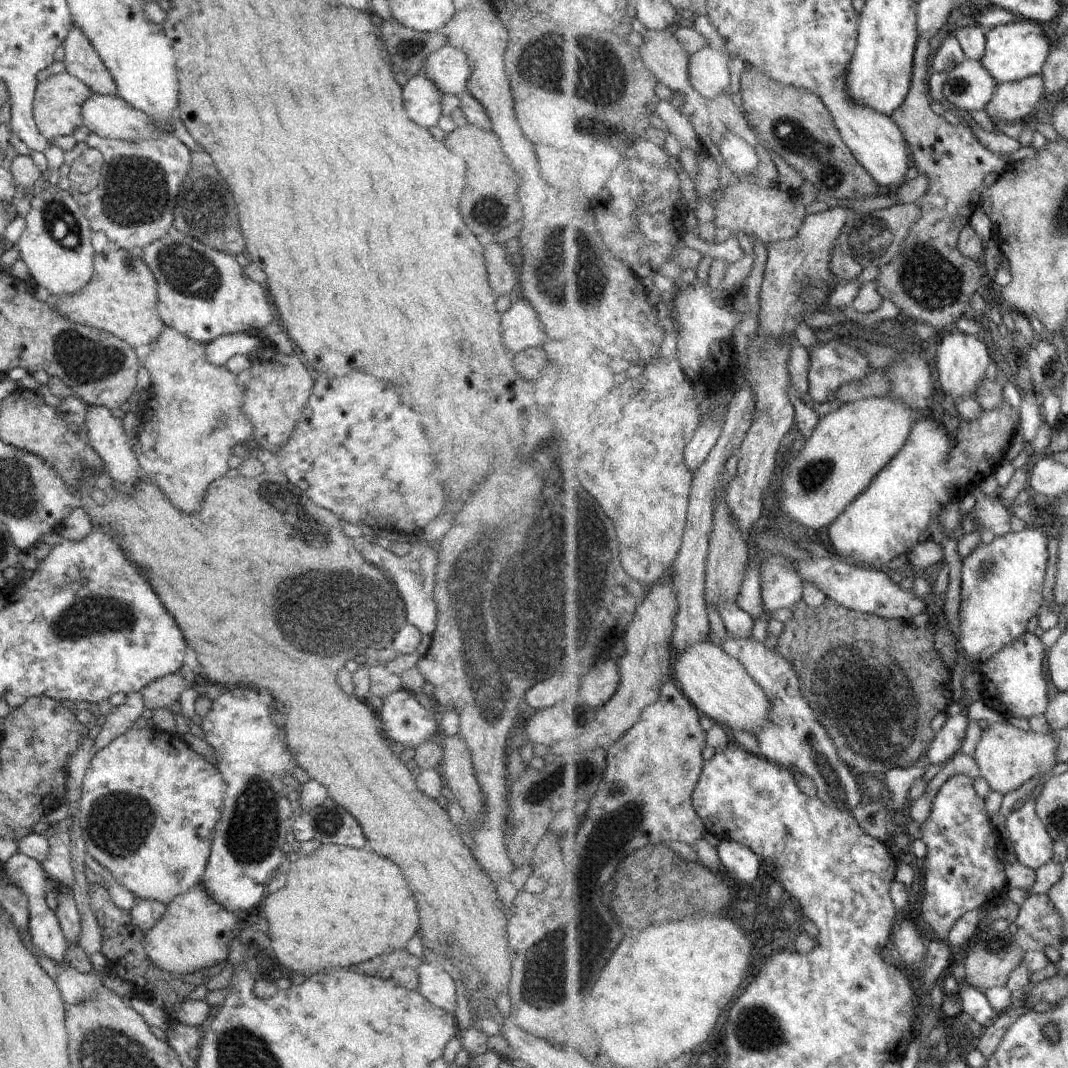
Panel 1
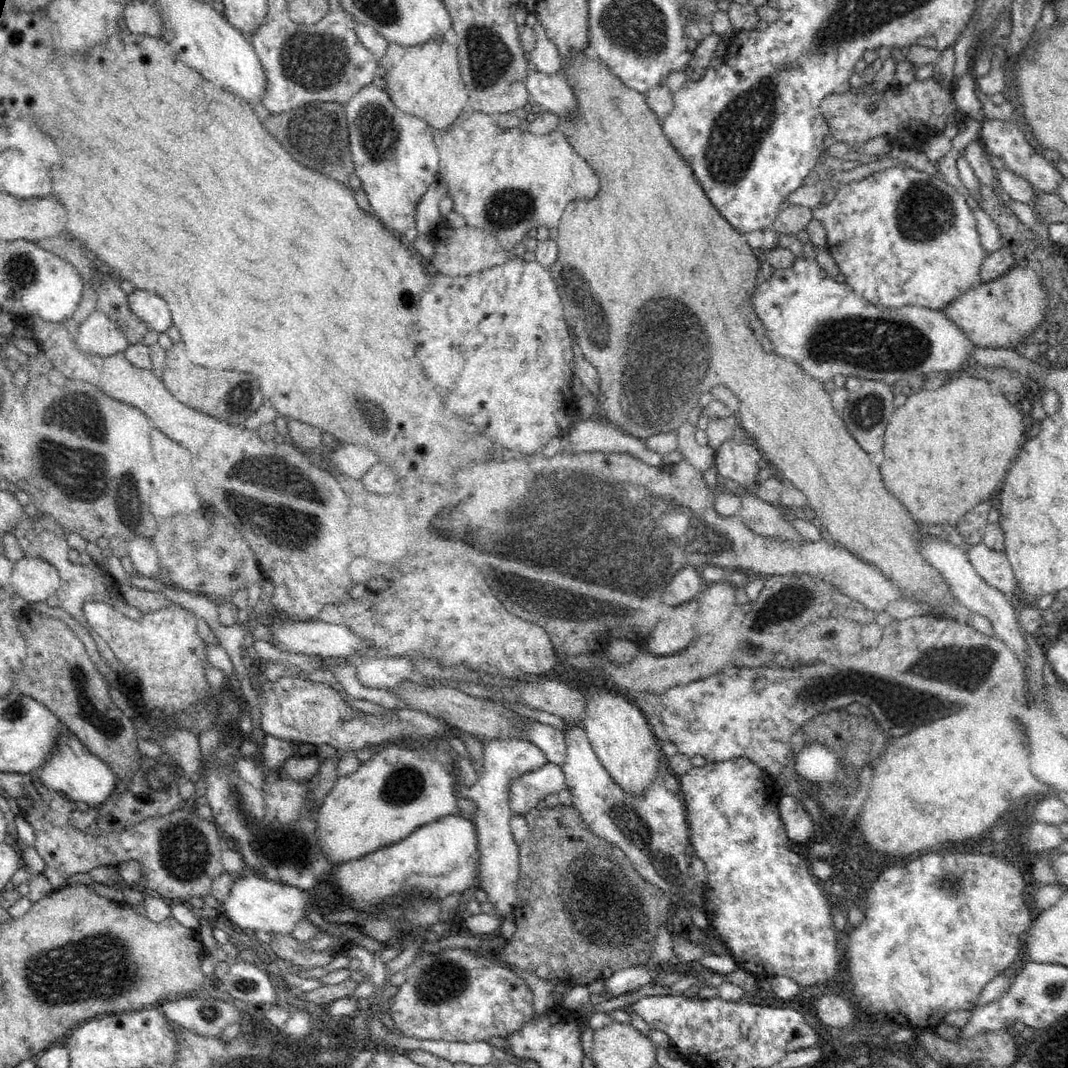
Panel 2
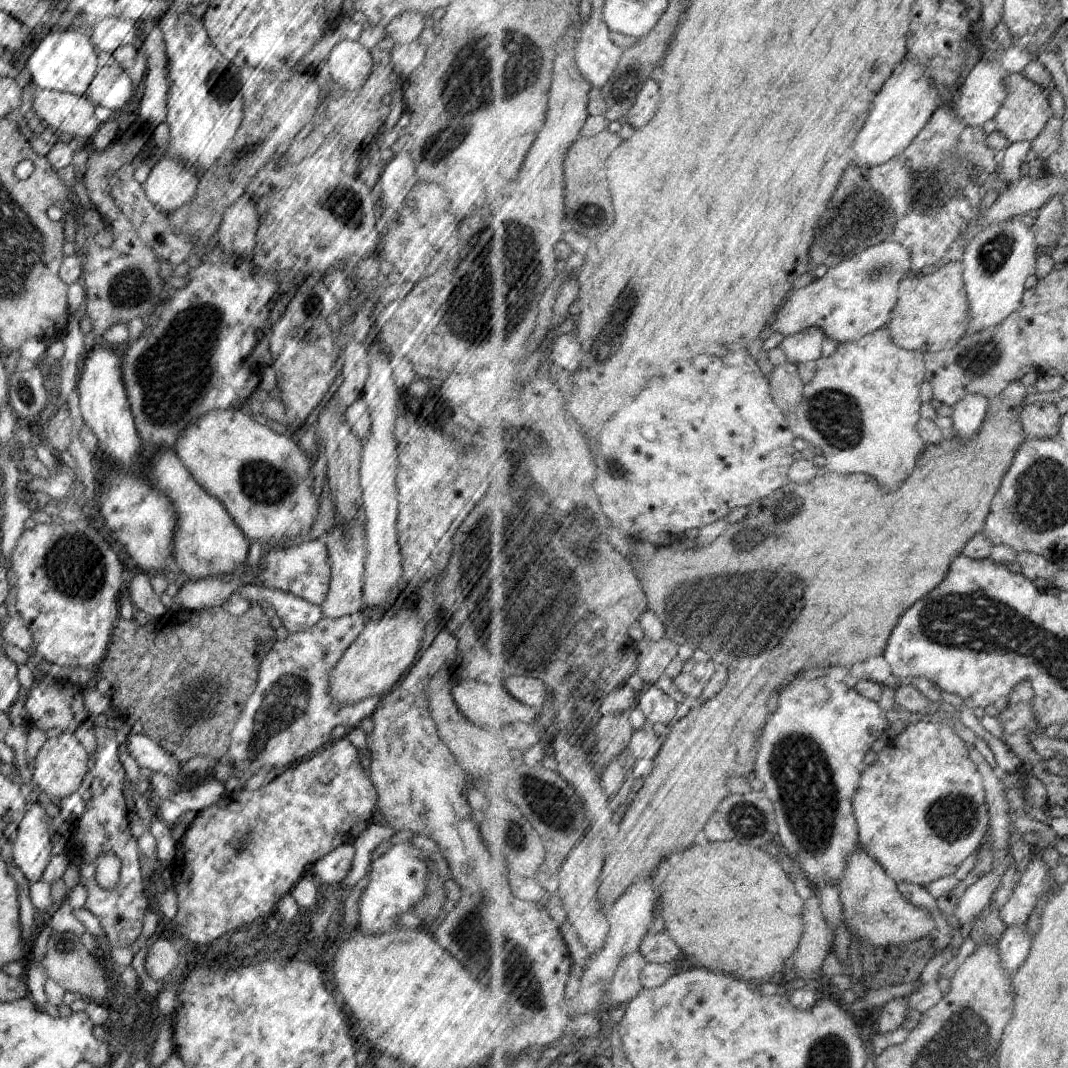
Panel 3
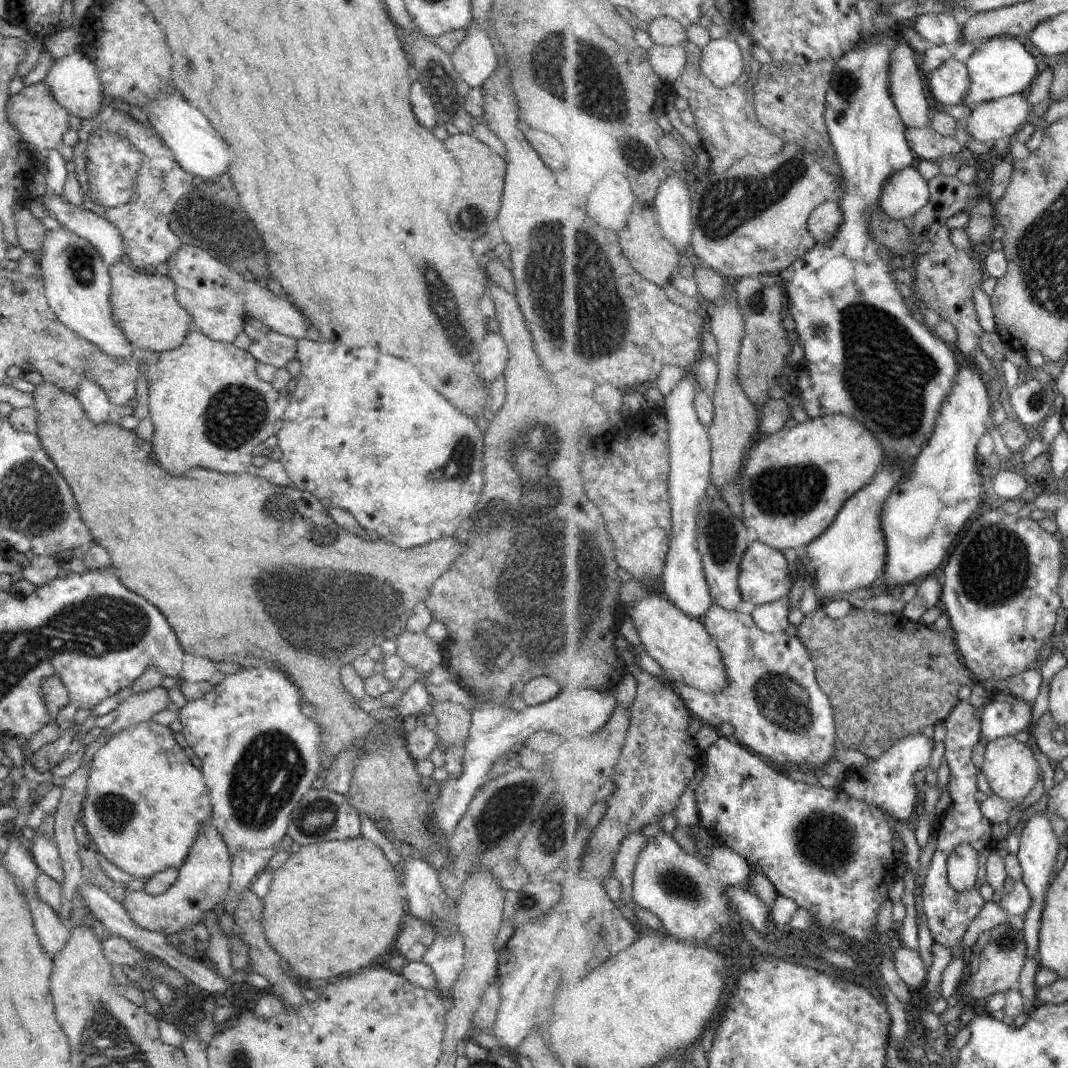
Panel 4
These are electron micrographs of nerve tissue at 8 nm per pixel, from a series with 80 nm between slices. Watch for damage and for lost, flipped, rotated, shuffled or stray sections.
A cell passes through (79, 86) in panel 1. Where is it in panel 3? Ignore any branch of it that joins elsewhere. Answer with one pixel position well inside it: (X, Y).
(1028, 109)

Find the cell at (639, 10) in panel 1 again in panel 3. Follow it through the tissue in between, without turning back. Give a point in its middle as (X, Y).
(405, 28)

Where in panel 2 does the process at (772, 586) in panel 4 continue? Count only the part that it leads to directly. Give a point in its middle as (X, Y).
(505, 759)

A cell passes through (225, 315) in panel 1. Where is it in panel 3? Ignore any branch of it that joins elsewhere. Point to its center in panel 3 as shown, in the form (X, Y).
(858, 297)

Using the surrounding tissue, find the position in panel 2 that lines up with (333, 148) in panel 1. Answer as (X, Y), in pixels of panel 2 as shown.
(218, 235)

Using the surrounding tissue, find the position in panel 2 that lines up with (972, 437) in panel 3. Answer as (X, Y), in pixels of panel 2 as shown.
(561, 86)

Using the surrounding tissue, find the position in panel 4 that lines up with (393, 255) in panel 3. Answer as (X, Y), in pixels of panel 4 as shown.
(674, 255)

